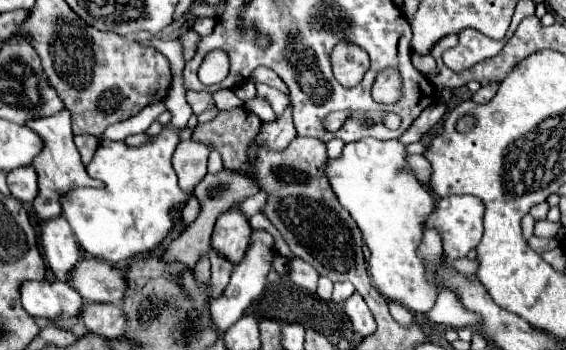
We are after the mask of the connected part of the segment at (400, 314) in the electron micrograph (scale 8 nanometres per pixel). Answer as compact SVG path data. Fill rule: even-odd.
M388 301L388 308L392 317L402 326L407 327L414 321L411 311L394 301Z

